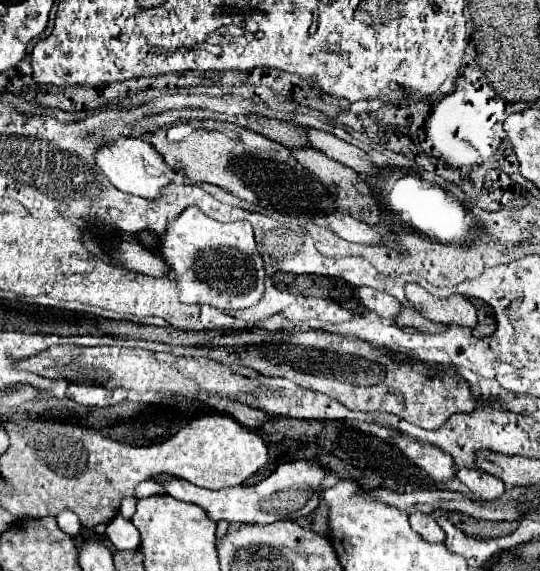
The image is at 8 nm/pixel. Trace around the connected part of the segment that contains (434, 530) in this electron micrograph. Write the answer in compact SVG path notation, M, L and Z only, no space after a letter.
M414 512L410 514L410 524L416 532L420 532L428 542L444 542L446 532L438 526L434 514L424 514L424 512Z

